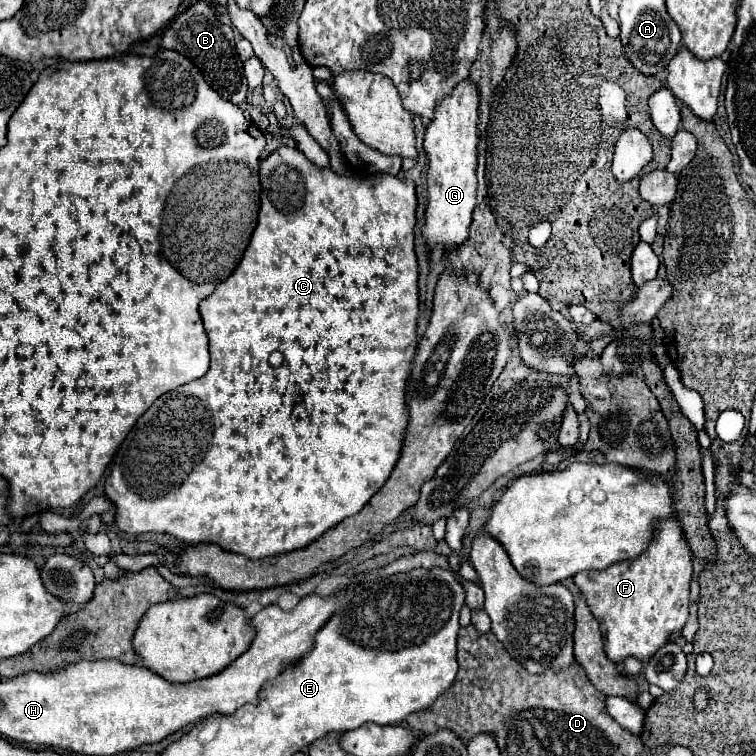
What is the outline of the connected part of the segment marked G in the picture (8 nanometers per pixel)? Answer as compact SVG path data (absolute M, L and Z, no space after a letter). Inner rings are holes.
M467 76L453 88L449 96L443 96L437 102L435 116L427 126L423 148L429 156L427 170L427 192L429 204L425 212L423 236L429 248L443 244L445 250L453 250L469 236L471 214L475 208L475 190L477 190L477 118L479 118L479 88Z

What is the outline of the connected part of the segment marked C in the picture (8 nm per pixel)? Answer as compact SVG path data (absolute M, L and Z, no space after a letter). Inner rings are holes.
M281 146L279 150L275 150L269 158L265 158L261 162L261 210L259 210L259 222L257 228L251 236L249 248L245 250L239 266L235 268L235 272L221 282L215 292L205 298L199 306L201 310L201 318L205 324L205 332L209 336L209 352L211 352L211 368L203 378L197 378L193 382L187 382L167 394L163 394L161 398L157 398L151 408L135 422L131 434L127 434L127 438L121 444L137 444L137 468L129 468L129 464L113 464L111 472L105 480L105 494L107 498L115 504L115 524L119 526L119 530L127 532L127 534L141 534L141 532L163 532L163 534L171 534L187 544L203 544L203 542L211 542L211 544L219 544L221 548L235 552L235 554L243 554L247 558L263 558L263 556L273 556L279 552L291 552L301 548L303 544L313 542L315 538L319 538L325 530L337 526L341 520L357 514L363 504L385 484L385 480L389 478L399 452L401 452L401 444L405 440L405 428L407 428L407 400L405 400L405 384L407 378L411 374L411 366L413 366L413 358L417 352L417 318L419 318L419 288L417 288L417 278L419 278L419 264L417 264L417 256L415 256L415 208L417 208L417 196L415 196L415 182L413 180L405 180L405 178L393 178L389 174L373 174L367 178L351 178L351 176L339 176L335 174L331 168L319 168L315 164L311 164L305 154L299 148L289 148L289 146ZM295 396L301 396L301 402L295 402ZM133 476L137 476L137 496L133 496Z

